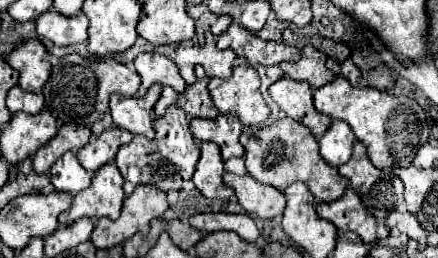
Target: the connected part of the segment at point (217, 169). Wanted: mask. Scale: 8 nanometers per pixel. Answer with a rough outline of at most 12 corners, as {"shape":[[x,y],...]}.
{"shape":[[202,143],[192,181],[208,199],[230,199],[220,147]]}

